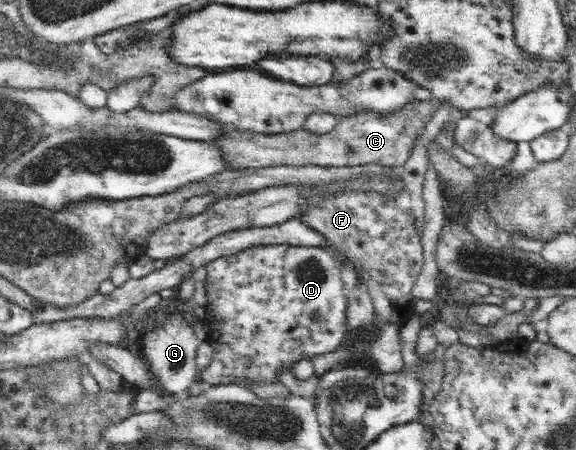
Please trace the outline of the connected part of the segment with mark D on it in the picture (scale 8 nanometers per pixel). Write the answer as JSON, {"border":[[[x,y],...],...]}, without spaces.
{"border":[[[258,245],[205,264],[206,282],[202,283],[207,298],[206,321],[210,325],[206,340],[213,348],[210,362],[199,370],[198,381],[212,384],[241,382],[249,386],[278,383],[286,372],[292,372],[300,360],[336,352],[346,345],[348,327],[344,283],[334,253],[324,248],[290,245]]]}

